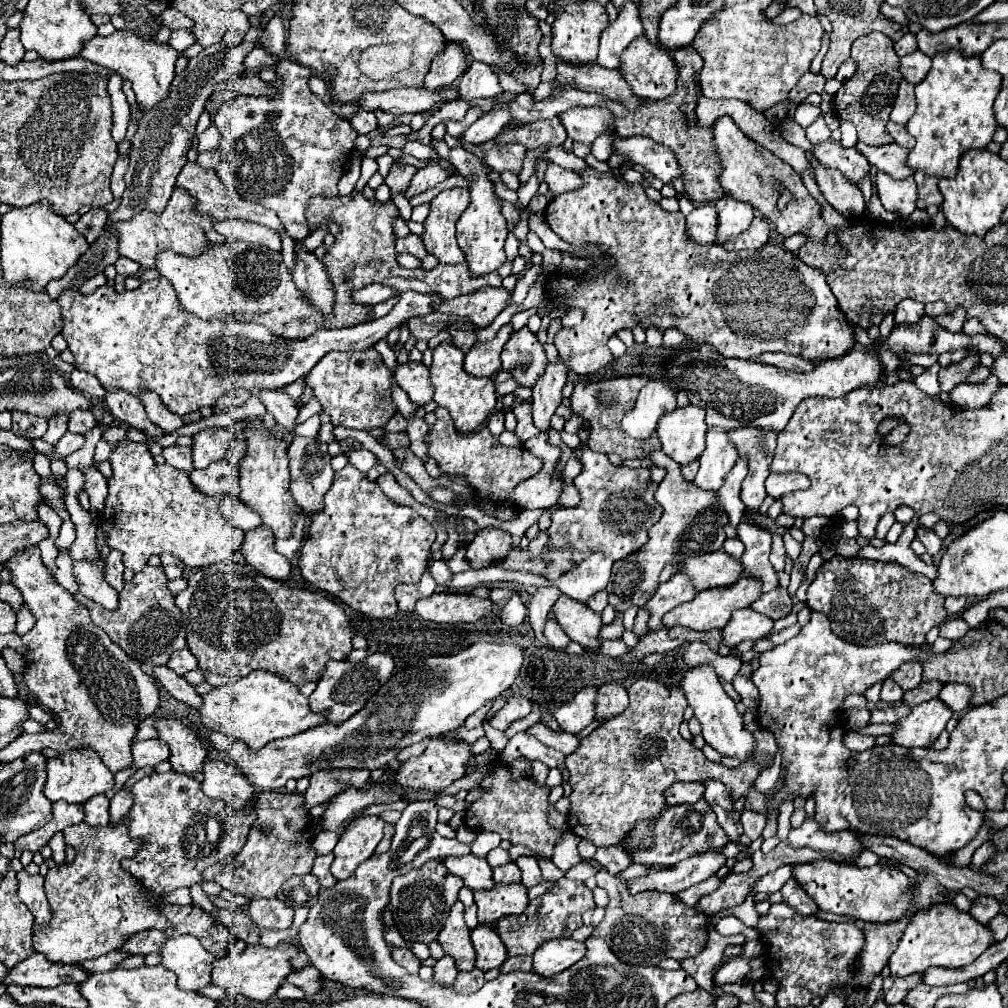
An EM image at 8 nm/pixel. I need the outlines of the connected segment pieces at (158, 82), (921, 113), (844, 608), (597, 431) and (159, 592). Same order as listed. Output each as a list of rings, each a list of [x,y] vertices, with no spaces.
[[[115,31],[107,37],[93,37],[91,41],[85,43],[85,49],[81,51],[81,55],[87,61],[107,67],[115,73],[121,73],[125,79],[129,79],[133,83],[133,91],[135,91],[139,107],[147,111],[159,105],[163,97],[169,97],[169,89],[175,77],[173,73],[175,61],[179,57],[179,53],[173,47],[157,45],[153,41],[141,41],[133,31]]]
[[[957,49],[939,53],[929,75],[915,87],[917,111],[905,125],[915,137],[915,147],[907,157],[907,165],[913,171],[923,171],[927,177],[955,177],[965,151],[985,149],[993,141],[997,131],[993,101],[999,85],[1001,75],[983,69],[979,57],[961,57]]]
[[[841,555],[825,561],[817,569],[815,581],[811,581],[807,589],[809,607],[827,615],[831,623],[831,631],[843,641],[855,643],[855,645],[879,645],[885,641],[905,641],[905,643],[921,645],[925,643],[925,635],[929,633],[929,629],[935,625],[941,625],[947,619],[943,601],[945,597],[935,593],[931,579],[905,569],[895,561],[873,561],[873,559],[861,559],[861,557],[851,559]]]
[[[619,377],[601,383],[575,383],[571,395],[571,407],[575,413],[583,415],[591,423],[591,449],[597,453],[617,453],[621,459],[643,459],[651,449],[659,449],[657,435],[649,437],[649,441],[637,441],[629,437],[621,429],[621,417],[633,409],[633,401],[637,393],[645,387],[647,377]]]
[[[147,565],[129,583],[125,583],[119,595],[117,611],[105,611],[99,605],[93,605],[93,601],[81,597],[81,593],[75,593],[73,597],[89,609],[91,621],[99,625],[111,637],[111,641],[117,643],[129,657],[145,665],[167,665],[175,651],[187,647],[185,629],[181,625],[181,611],[175,603],[175,595],[167,589],[167,583],[169,579],[163,571],[163,565],[159,567]]]

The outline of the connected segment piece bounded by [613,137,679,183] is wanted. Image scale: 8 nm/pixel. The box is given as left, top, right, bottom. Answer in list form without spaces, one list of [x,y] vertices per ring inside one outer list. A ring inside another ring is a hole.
[[[615,137],[613,149],[617,155],[627,157],[633,165],[651,171],[663,183],[669,183],[671,179],[679,177],[679,165],[673,157],[673,151],[661,143],[655,143],[649,137]]]

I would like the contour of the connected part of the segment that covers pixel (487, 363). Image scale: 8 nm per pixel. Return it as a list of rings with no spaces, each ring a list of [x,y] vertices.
[[[507,323],[497,331],[497,335],[491,341],[475,343],[465,355],[465,371],[477,377],[497,375],[501,369],[501,361],[499,361],[501,349],[511,335],[513,335],[513,327]]]

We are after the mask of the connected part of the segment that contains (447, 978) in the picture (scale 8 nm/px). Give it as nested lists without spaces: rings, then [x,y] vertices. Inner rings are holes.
[[[443,957],[437,961],[437,965],[433,967],[435,969],[435,979],[443,985],[453,985],[455,983],[455,977],[459,973],[457,965],[455,965],[455,959],[453,957]]]

